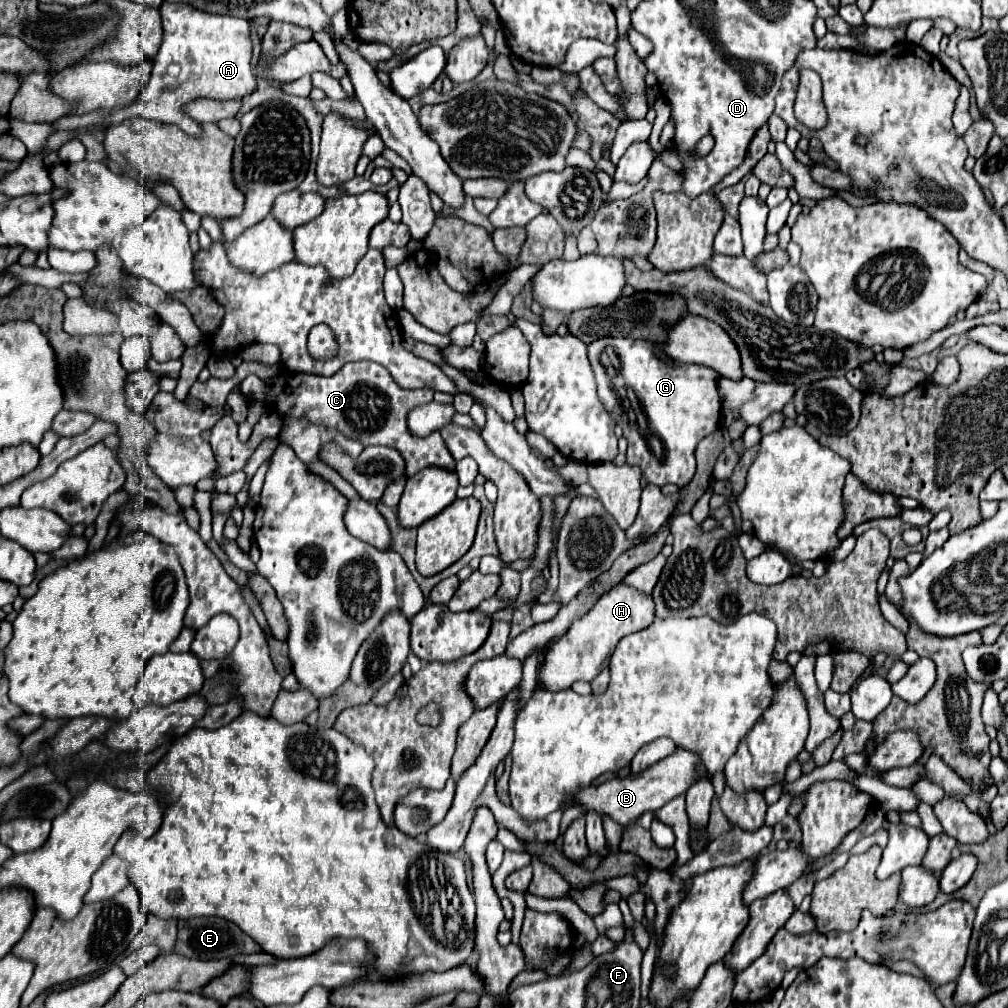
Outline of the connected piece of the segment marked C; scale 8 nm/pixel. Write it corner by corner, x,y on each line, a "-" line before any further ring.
359,360
345,364
335,376
315,376
315,374
291,374
283,372
279,378
267,384
265,406
275,410
281,418
305,418
313,424
325,424
337,428
363,446
389,446
403,454
407,476
417,474
423,468
437,466
443,470
455,470
455,460
449,454
441,434
431,434
429,438
413,438
405,430
405,414
419,404
431,402
433,390
403,390
389,370
377,362

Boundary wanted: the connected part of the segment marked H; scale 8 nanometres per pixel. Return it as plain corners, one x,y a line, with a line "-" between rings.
617,584
605,596
601,596
601,600
583,618
577,618
567,630
567,634
551,646
543,666
537,672
537,678
545,682
545,688
551,692
565,690
577,680
591,682
609,664
609,658
617,642
627,634
643,630
653,620
655,620
653,598
635,590
633,586

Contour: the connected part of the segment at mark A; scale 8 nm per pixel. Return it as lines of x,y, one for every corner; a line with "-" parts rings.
163,2
159,12
161,12
161,20
163,20
163,42
161,42
159,52
155,54
151,78
145,84
147,94
145,94
145,88
143,88
143,92
135,98
133,104
121,108
121,110
115,110
113,114
109,114
105,120
101,120
95,126
105,130
105,128
111,128
111,126
117,126
117,122
121,124
127,118
145,116
145,118
155,120
155,122
175,124
191,138
201,138
203,132
201,132
199,122
193,120
187,114
181,114
185,104
189,104
197,98
211,98
211,100
221,100
221,102
243,100
245,96
249,96
257,90
257,78
251,72
251,54
253,54
251,26
249,26
247,20
241,20
241,18
235,18
235,16
203,12
203,10
197,10
197,8
193,8
191,4
185,4
185,2

